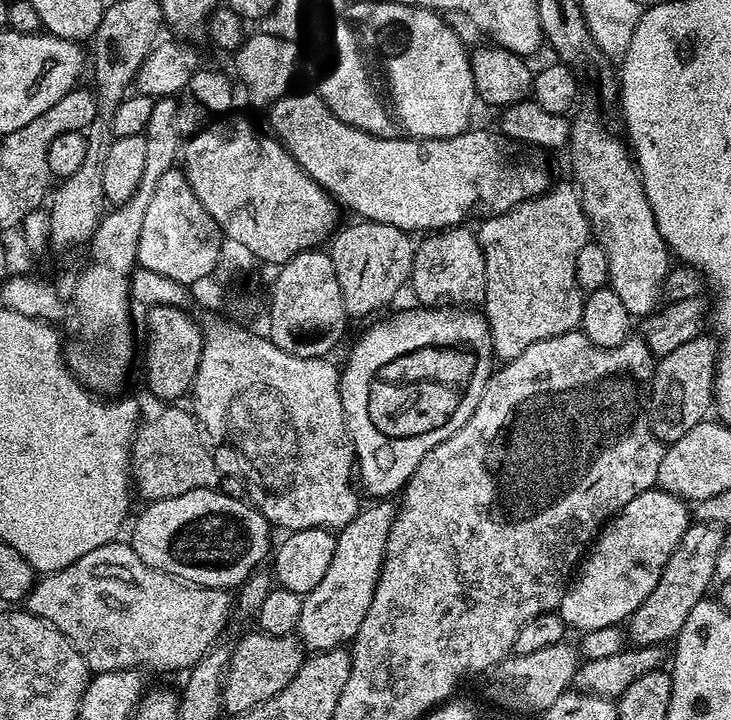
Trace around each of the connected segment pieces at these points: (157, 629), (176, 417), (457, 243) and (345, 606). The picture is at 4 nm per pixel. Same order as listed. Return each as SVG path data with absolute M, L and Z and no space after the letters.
M131 543L103 544L90 554L82 554L78 562L70 562L57 572L41 575L30 590L27 611L42 620L49 620L82 654L93 673L144 668L184 668L191 670L210 649L217 647L220 635L234 612L234 596L222 588L203 588L187 584L162 570L148 568L132 549Z
M168 406L165 412L157 414L153 420L145 419L143 423L137 427L136 436L132 440L132 454L130 457L130 476L134 481L134 488L140 491L140 496L144 499L144 502L151 502L153 500L165 500L166 498L174 498L178 494L186 494L190 490L198 490L199 488L216 488L219 485L220 476L216 473L216 464L212 461L213 453L210 451L209 445L206 443L205 437L202 435L202 429L193 413L185 410L183 412L180 406Z
M468 226L445 228L416 244L410 289L424 306L476 306L486 290L486 262L480 237Z
M380 498L372 505L361 507L360 512L348 525L335 533L336 545L334 558L330 558L330 566L322 582L314 586L302 599L302 614L298 614L298 626L295 635L301 645L309 653L325 652L331 648L343 648L351 645L358 634L358 626L362 626L362 618L366 618L366 610L370 610L370 598L374 598L374 586L378 582L378 574L382 568L386 552L386 538L390 534L390 526L396 517L397 505L391 499Z

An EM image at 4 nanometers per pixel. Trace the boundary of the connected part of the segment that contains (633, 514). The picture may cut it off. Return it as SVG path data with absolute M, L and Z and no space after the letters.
M655 488L628 502L597 535L567 585L558 609L565 625L586 633L627 621L653 592L689 523L687 503L669 492Z

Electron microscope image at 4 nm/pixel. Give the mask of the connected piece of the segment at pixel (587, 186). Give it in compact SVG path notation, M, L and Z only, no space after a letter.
M577 107L571 121L572 129L566 148L567 151L572 151L572 172L576 175L574 184L580 194L582 210L588 219L591 239L606 252L607 287L618 294L618 299L622 301L622 306L626 306L629 316L645 318L657 311L662 300L664 279L670 267L668 244L658 230L658 224L654 222L654 212L650 210L640 174L636 171L633 157L625 143L616 138L604 125L603 118L592 108Z

